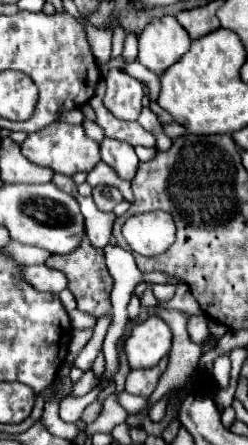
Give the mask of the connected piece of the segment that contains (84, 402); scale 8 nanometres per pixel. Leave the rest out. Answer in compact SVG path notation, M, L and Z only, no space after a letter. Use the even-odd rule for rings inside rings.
M98 385L83 397L67 397L63 399L59 406L60 418L69 423L77 422L80 419L80 415L83 413L84 409L97 399L100 391L101 387ZM87 395L90 395L90 397Z

